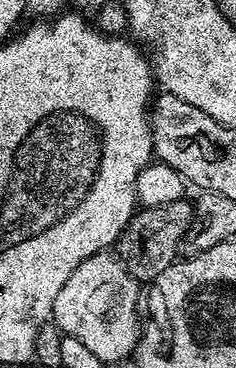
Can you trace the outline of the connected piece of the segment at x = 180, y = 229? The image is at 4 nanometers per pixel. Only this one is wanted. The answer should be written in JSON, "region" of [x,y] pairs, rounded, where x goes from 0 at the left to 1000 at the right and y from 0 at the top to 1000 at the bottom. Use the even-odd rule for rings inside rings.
{"region":[[[788,543],[716,549],[691,560],[602,565],[551,595],[492,660],[492,698],[542,742],[589,772],[648,766],[695,728],[712,728],[758,698],[754,677],[792,655],[809,633],[809,606],[826,598],[826,563]]]}

